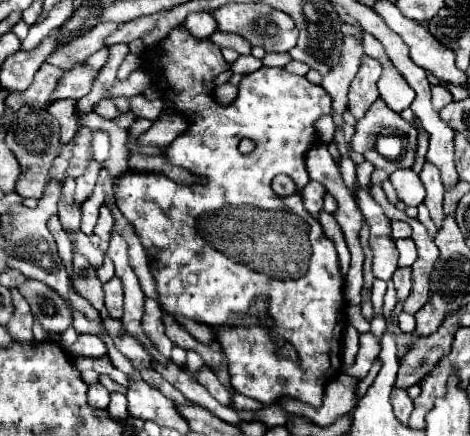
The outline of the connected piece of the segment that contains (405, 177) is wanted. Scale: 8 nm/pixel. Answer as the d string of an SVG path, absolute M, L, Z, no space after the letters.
M398 169L390 175L390 181L398 193L398 199L406 205L420 205L426 197L426 189L420 183L420 177L412 169Z

